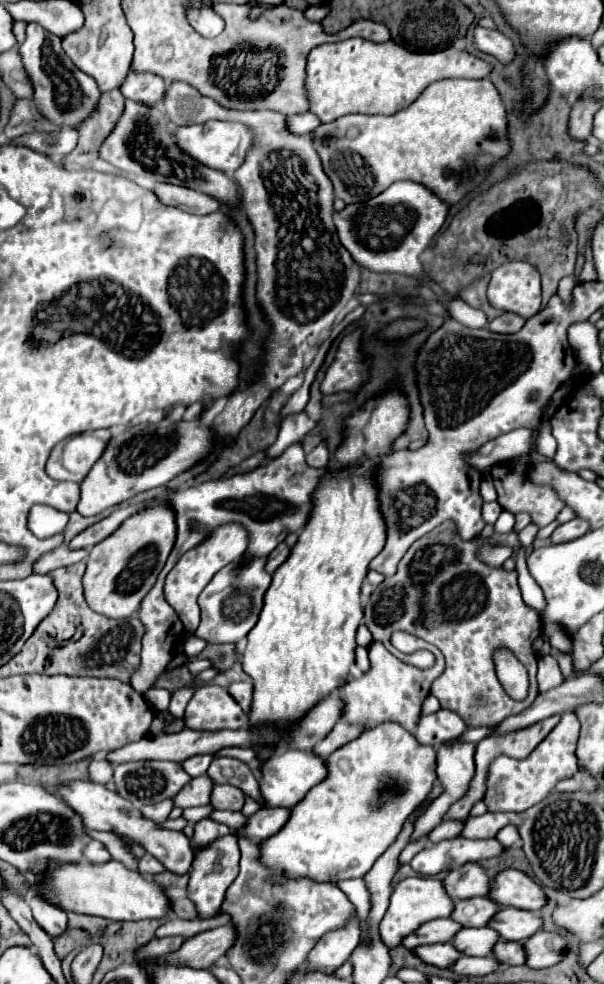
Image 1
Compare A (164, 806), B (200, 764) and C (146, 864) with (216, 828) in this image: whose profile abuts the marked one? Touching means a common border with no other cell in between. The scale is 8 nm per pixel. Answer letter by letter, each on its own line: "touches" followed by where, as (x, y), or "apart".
A: apart
B: apart
C: apart

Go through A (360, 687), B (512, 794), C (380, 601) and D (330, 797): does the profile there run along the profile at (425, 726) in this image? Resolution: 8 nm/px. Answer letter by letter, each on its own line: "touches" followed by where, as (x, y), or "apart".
A: touches (417, 724)
B: apart
C: touches (458, 713)
D: touches (423, 743)

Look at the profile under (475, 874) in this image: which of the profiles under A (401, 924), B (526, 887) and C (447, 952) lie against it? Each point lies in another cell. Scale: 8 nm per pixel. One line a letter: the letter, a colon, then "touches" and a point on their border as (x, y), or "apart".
A: touches (445, 891)
B: touches (490, 885)
C: apart

